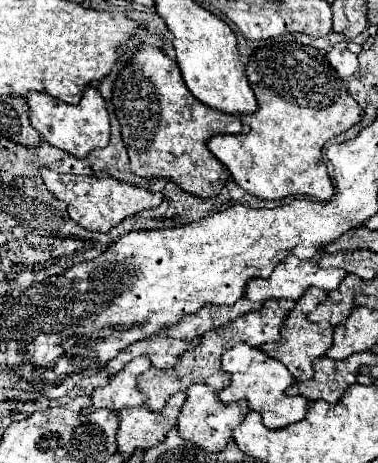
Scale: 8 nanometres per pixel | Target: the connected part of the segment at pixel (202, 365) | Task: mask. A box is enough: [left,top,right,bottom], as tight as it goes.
[139,298,295,412]

